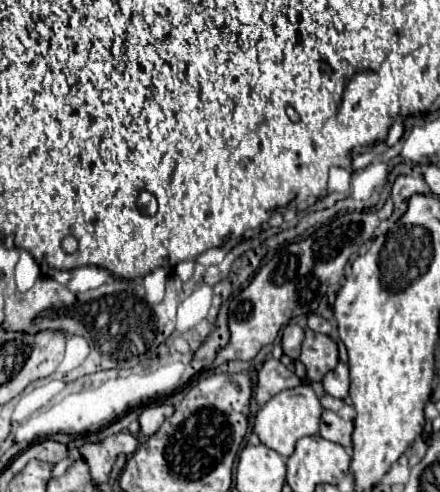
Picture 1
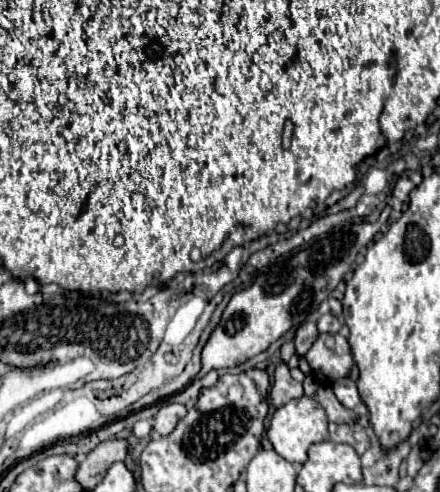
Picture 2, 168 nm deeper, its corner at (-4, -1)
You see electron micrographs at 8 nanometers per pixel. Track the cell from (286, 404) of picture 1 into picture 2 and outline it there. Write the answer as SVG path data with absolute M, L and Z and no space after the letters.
M301 397L301 399L293 399L289 401L287 405L279 407L275 413L273 413L273 419L271 419L271 427L267 431L267 437L269 441L273 443L275 451L291 461L291 463L305 463L307 461L307 449L313 445L313 443L321 443L321 441L327 441L327 415L323 411L323 407L311 399L311 397Z

